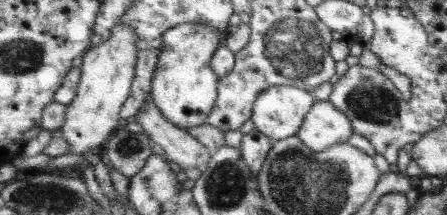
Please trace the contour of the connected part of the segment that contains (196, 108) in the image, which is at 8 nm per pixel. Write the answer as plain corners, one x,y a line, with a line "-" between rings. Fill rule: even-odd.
182,24
164,35
164,47
154,73
151,97
158,109
173,125
192,128
206,124
217,106
219,76
211,64
214,53
223,46
223,38
216,28
205,24

